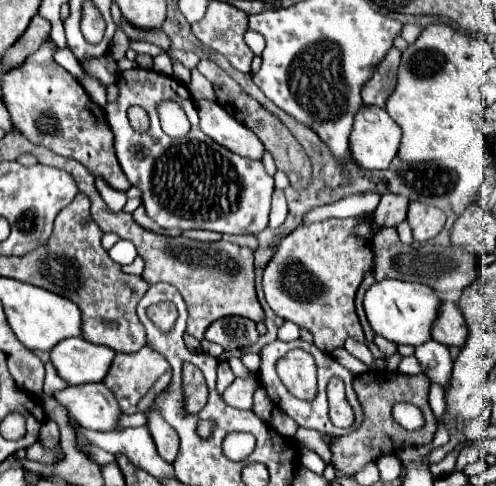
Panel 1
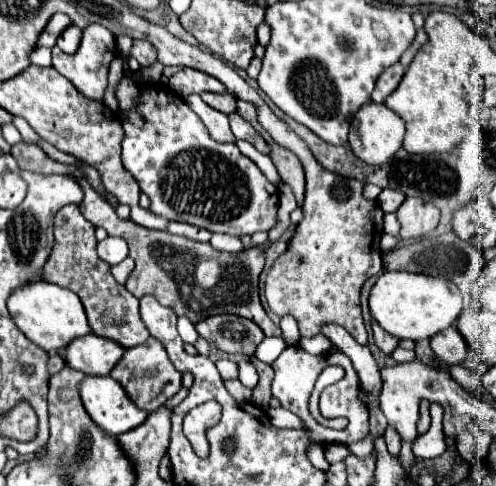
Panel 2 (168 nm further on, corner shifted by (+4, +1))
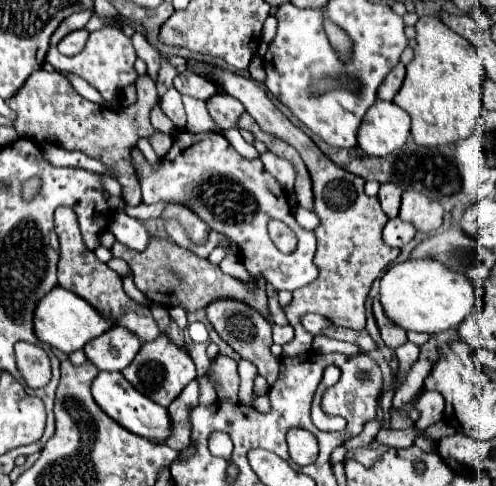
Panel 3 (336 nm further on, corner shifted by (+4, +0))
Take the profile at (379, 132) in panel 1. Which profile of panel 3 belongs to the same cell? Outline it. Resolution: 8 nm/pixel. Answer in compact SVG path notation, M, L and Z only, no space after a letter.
M376 100L358 128L358 146L368 156L384 156L398 150L410 134L410 116L394 102Z

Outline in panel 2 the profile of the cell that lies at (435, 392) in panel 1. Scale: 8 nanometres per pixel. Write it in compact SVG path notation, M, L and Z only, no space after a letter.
M430 403L430 429L424 435L418 435L418 439L414 441L414 455L416 457L440 457L446 451L446 443L444 443L444 431L442 431L442 405L438 403Z

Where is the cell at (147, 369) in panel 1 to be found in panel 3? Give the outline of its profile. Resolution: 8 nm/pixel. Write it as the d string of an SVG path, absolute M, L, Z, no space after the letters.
M158 336L156 340L142 344L142 348L136 354L136 358L132 360L132 364L122 370L122 376L138 392L142 392L156 404L168 406L184 390L184 386L196 378L196 368L194 368L192 358L184 350L180 350L168 336Z

